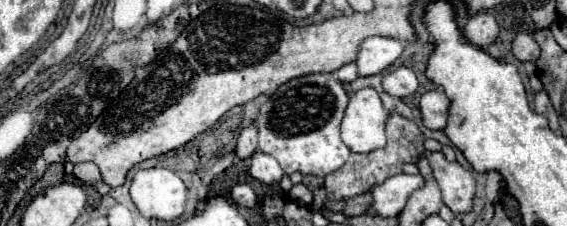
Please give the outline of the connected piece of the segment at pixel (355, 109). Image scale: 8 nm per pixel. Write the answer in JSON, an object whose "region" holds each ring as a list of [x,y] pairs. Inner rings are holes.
{"region":[[[361,89],[357,91],[347,105],[343,123],[341,123],[341,139],[353,153],[371,153],[375,149],[381,149],[385,145],[385,121],[389,113],[385,113],[385,107],[377,95],[375,89]]]}

